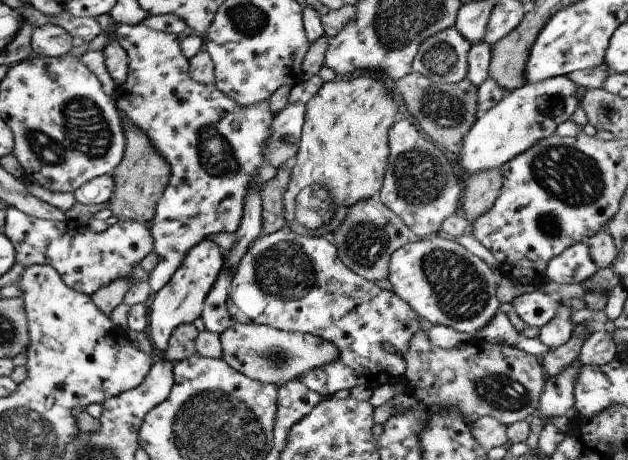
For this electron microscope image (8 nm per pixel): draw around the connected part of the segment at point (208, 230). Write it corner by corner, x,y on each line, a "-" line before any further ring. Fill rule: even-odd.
119,24
114,37
129,57
126,81
114,95
120,117
145,133
151,147
171,167
170,181
158,200
149,227
153,252
159,257
159,262
149,273
149,286
151,291
157,292
170,281
188,250
197,242
206,239
208,234
234,233
240,227
249,183
257,171
268,164
265,147
276,113
271,113
268,100
244,107
222,93
215,84
194,81
189,74
189,59
184,57
176,34
158,31
144,24

